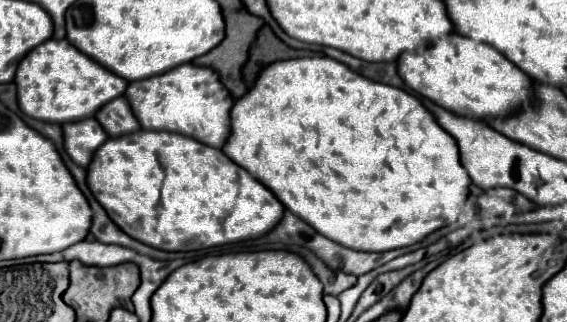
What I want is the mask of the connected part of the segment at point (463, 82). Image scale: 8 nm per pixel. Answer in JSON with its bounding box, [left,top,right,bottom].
[398,33,534,121]

